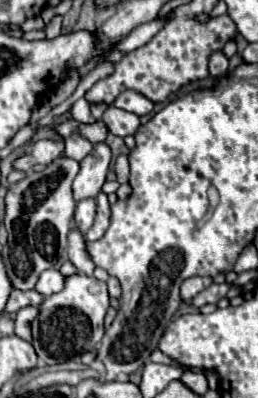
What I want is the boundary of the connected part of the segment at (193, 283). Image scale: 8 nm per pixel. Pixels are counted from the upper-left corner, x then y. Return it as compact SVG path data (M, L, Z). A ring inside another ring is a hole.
M194 276L194 278L188 278L182 282L180 286L180 296L182 300L190 300L192 296L196 296L202 288L208 288L212 284L212 278L208 276Z

